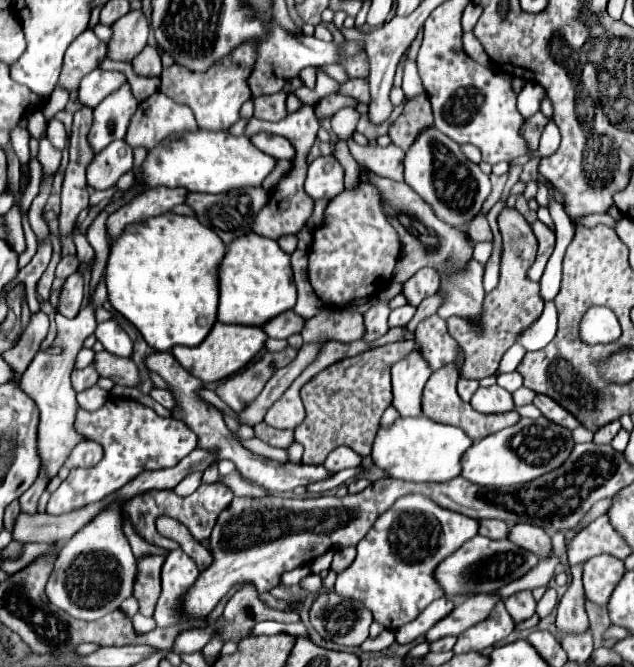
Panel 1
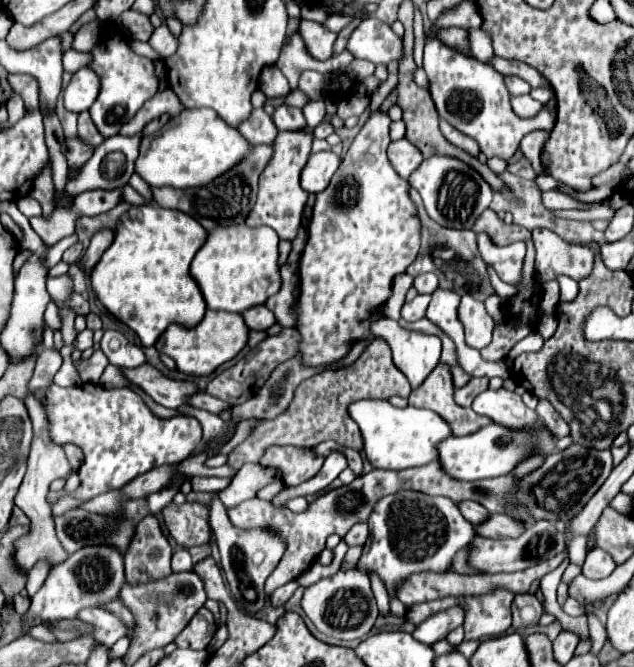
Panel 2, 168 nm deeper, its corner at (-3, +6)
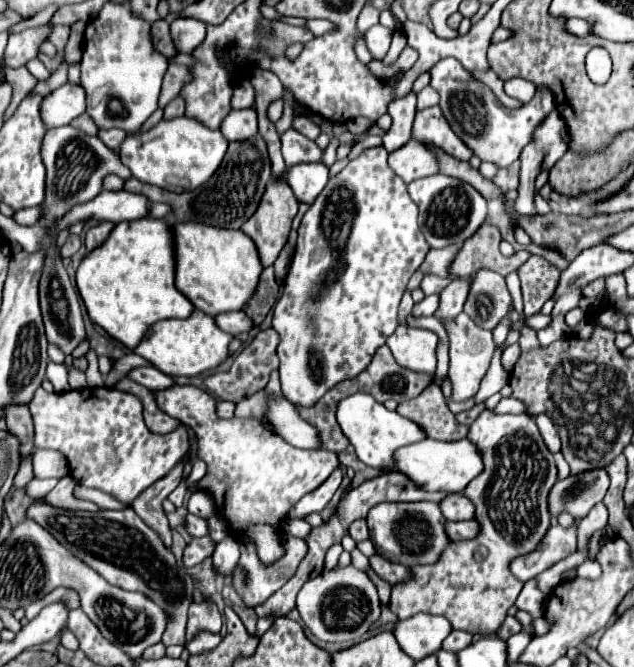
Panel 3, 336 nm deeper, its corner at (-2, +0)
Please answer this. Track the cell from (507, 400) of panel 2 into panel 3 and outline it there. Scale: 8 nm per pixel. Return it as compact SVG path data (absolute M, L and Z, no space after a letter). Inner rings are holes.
M485 409L471 425L467 439L477 447L485 465L483 473L479 473L479 477L475 477L475 481L471 481L471 485L463 489L463 495L471 499L471 503L475 505L475 519L481 525L481 529L475 539L451 541L451 545L445 547L445 551L441 553L435 565L411 567L409 579L393 587L389 609L399 619L413 617L415 613L443 615L451 621L453 629L465 629L471 633L489 635L495 633L499 625L505 621L509 607L515 603L524 586L524 583L511 573L509 563L515 557L535 551L551 525L547 497L557 481L557 467L551 451L543 443L543 437L535 421L527 415L493 415L493 411Z

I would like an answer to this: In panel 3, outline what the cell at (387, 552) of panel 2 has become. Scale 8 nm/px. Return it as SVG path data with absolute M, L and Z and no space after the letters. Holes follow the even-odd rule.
M417 501L417 503L383 503L383 505L375 505L375 509L371 509L371 513L367 515L367 523L369 523L369 533L371 539L375 543L375 549L381 557L389 557L389 561L399 561L405 567L411 565L431 565L439 559L439 553L447 547L449 539L447 535L443 535L443 513L439 509L439 503L433 501Z

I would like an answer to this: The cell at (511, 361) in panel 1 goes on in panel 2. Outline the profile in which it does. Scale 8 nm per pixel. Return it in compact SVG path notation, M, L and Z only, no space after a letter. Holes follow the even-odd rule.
M543 315L538 322L538 331L546 341L555 333L558 319L555 315Z

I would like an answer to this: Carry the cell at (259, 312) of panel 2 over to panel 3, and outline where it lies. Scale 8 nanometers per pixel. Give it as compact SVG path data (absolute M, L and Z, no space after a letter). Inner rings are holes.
M229 311L229 313L219 313L215 315L215 323L221 331L237 335L237 333L247 333L253 329L251 319L243 311Z

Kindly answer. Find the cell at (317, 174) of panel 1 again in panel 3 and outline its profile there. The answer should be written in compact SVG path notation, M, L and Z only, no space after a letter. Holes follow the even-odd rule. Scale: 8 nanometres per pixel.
M323 163L315 165L293 165L285 173L285 181L295 193L299 203L313 203L317 195L323 191L329 179L329 169Z

